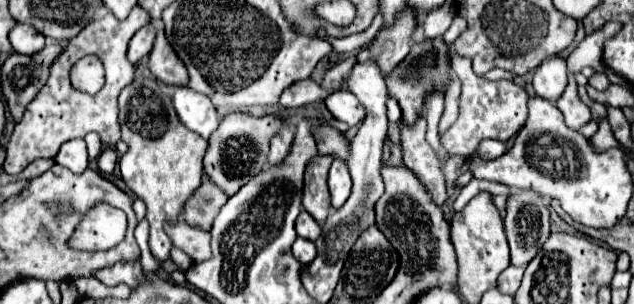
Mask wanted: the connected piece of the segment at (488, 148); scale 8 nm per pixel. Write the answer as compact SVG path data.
M487 139L479 145L477 155L483 159L497 159L499 155L503 155L507 151L507 141L499 141L499 139Z

